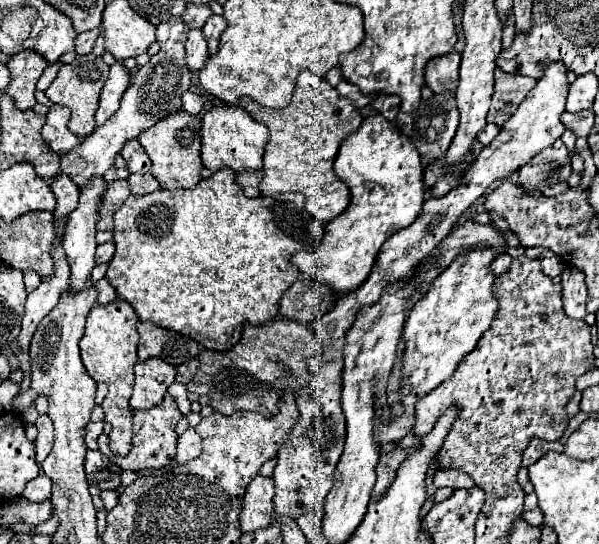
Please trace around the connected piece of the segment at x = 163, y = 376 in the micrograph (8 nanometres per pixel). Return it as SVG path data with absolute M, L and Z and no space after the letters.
M159 358L137 362L135 364L135 386L133 386L133 396L129 400L129 406L133 410L153 408L155 404L163 400L167 388L173 384L173 378L175 378L175 366Z

